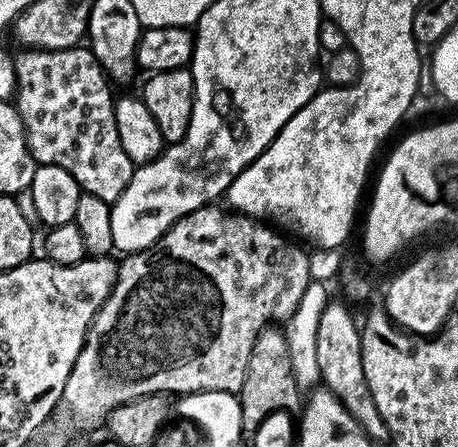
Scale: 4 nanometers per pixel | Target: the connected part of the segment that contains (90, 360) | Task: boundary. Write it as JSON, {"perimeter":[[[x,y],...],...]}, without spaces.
{"perimeter":[[[209,203],[200,209],[190,211],[182,219],[178,219],[148,249],[127,254],[117,264],[116,282],[102,307],[88,324],[88,334],[82,343],[82,351],[78,351],[78,359],[74,363],[74,371],[70,371],[70,379],[66,379],[66,391],[62,402],[62,413],[69,417],[78,428],[88,425],[105,424],[108,414],[113,413],[119,405],[130,403],[139,397],[151,393],[165,395],[183,395],[186,393],[205,393],[206,391],[222,391],[239,394],[242,379],[246,379],[246,363],[250,363],[250,351],[254,348],[254,339],[258,339],[258,331],[262,331],[269,323],[284,323],[298,307],[298,299],[302,299],[302,291],[306,291],[310,275],[309,254],[303,253],[296,245],[288,245],[288,241],[280,233],[271,229],[271,224],[254,217],[245,217],[243,213],[227,211],[223,213],[219,204]]]}

